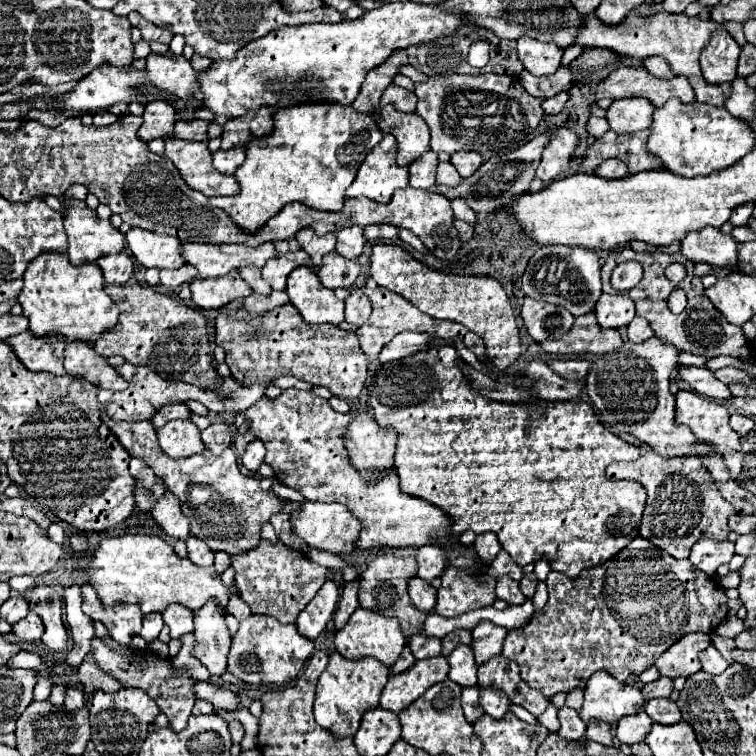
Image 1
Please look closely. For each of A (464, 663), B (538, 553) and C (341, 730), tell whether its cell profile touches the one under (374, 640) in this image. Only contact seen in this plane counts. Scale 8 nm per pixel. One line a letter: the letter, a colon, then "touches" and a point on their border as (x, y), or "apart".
A: apart
B: apart
C: touches (362, 658)

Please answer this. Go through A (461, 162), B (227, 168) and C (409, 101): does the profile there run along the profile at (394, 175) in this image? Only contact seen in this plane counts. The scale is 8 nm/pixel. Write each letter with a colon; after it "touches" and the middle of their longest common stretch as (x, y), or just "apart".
A: apart
B: apart
C: apart

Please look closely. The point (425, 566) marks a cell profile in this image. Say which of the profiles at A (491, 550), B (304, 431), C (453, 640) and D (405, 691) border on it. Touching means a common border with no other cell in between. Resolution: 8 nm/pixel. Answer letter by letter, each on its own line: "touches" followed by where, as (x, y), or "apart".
A: apart
B: touches (426, 544)
C: apart
D: apart

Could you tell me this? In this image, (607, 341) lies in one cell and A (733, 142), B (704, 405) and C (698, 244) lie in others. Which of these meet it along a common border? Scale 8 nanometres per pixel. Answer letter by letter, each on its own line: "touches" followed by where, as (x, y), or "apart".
A: apart
B: apart
C: apart

